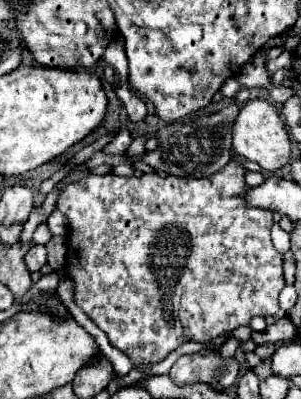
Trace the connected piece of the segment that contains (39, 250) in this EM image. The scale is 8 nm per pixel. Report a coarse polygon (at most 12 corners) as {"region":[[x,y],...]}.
{"region":[[33,246],[25,264],[37,272],[47,264],[45,246]]}

